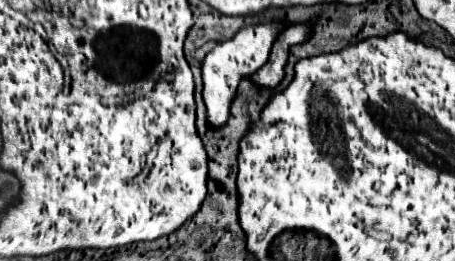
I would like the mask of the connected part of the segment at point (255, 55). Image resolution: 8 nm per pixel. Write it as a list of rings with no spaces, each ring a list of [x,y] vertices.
[[[272,21],[272,23],[260,23],[260,25],[244,25],[236,33],[236,49],[234,49],[234,37],[230,41],[218,43],[208,57],[202,61],[202,99],[206,105],[206,121],[208,125],[218,125],[224,127],[230,117],[230,105],[238,95],[238,85],[240,79],[250,77],[256,73],[270,55],[270,47],[276,41],[276,37],[288,27],[288,21]]]

